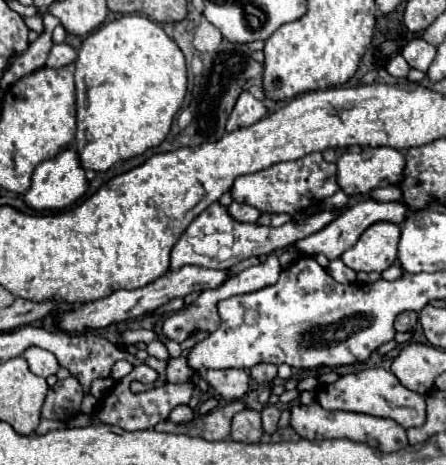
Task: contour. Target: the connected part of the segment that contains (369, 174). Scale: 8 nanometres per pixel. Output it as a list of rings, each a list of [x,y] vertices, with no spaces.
[[[352,146],[348,148],[342,158],[338,160],[338,186],[346,196],[368,196],[372,194],[376,188],[384,188],[390,184],[400,184],[404,180],[404,156],[388,146],[380,146],[380,148],[360,148],[360,146]]]

